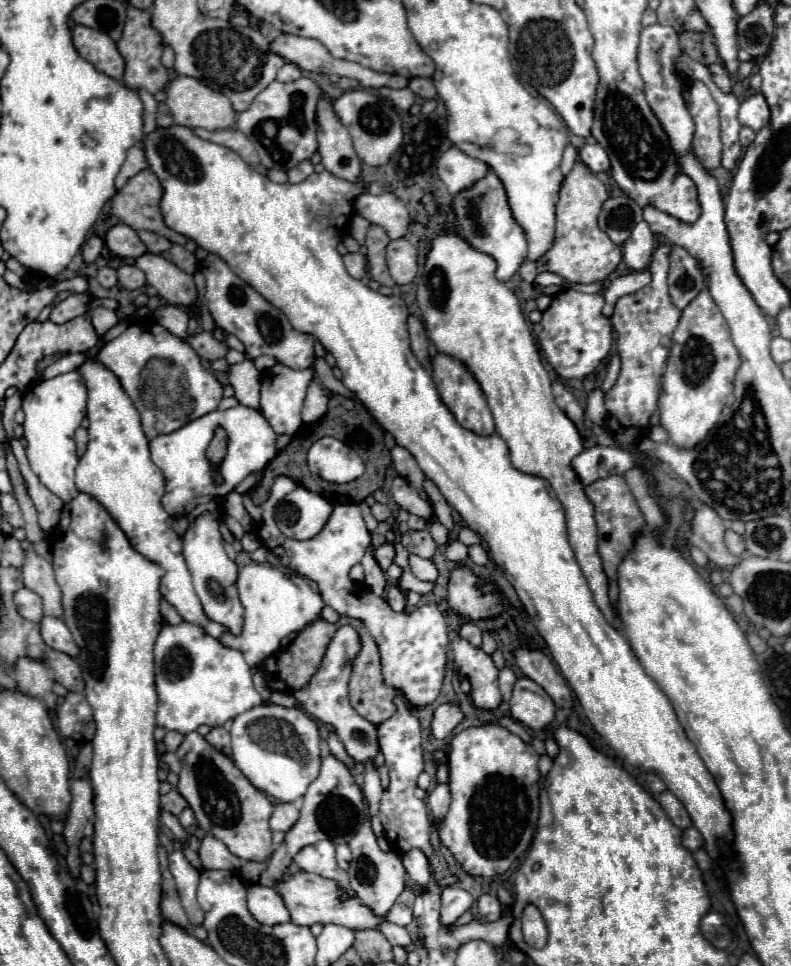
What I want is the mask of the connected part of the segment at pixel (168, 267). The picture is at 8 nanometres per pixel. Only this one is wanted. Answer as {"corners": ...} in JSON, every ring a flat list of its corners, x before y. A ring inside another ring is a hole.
{"corners":[[146,253,136,259,136,267,140,267,146,273,148,285,152,285,158,291,158,295,168,303,178,307,194,305,198,291,192,275,184,273,168,259,154,253]]}

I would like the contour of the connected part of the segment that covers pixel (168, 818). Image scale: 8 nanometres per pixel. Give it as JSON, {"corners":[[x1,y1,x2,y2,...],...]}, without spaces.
{"corners":[[164,811,162,813,162,823,176,835,176,839,178,841,186,841,186,831,184,831,184,827,180,825,180,821,178,821,178,817,174,817,172,813,168,813,168,811]]}

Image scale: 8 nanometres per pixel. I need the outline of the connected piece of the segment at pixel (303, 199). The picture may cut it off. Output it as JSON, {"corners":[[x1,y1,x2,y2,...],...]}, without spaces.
{"corners":[[178,125,168,129,158,127,154,133,146,135,144,149,150,169,164,187,160,209,166,225,188,239,194,239,208,253,222,257,240,279,250,283,268,303,280,309,296,331,314,335,322,347,334,355,336,365,342,371,342,383,362,401,380,427,384,427,396,439,396,445,414,455,424,475,436,483,440,493,460,513,464,523,488,543,492,559,516,589,524,609,532,617,540,637,546,641,560,673,576,693,596,733,620,759,624,759,624,763,648,773,656,773,666,783,666,787,684,803,696,829,706,841,708,855,718,863,722,851,718,849,716,841,730,843,732,839,730,813,722,803,722,795,712,775,706,771,702,759,698,759,694,745,678,723,670,699,666,699,660,687,644,673,622,633,610,627,602,611,596,607,586,577,582,575,582,569,568,543,564,507,558,503,550,483,542,477,518,471,510,463,506,441,498,433,482,437,470,429,464,429,454,419,452,411,442,403,432,377,416,361,410,349,406,325,410,313,404,299,394,295,386,297,372,291,368,285,348,275,342,255,338,253,338,237,342,243,346,235,346,221,354,211,354,199,364,193,364,181,358,179,356,183,350,183,330,175,330,171,322,171,308,175,306,181,296,185,278,185,246,165,232,149,204,141,196,137,192,129,178,129]]}

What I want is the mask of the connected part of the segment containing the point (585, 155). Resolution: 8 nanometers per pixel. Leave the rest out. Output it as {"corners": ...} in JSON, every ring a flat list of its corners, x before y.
{"corners":[[584,143,578,149,578,155,580,155,580,161,586,163,596,173,610,169,610,159,608,159,606,151,598,143]]}

